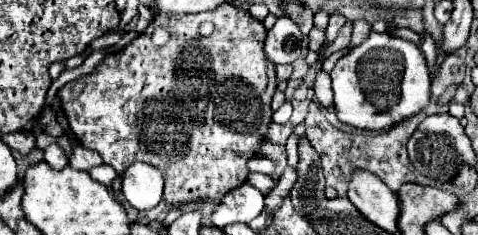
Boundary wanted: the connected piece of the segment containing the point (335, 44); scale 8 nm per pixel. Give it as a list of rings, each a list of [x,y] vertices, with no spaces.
[[[348,21],[342,29],[340,29],[340,33],[338,33],[338,37],[324,49],[324,57],[330,57],[332,53],[336,53],[336,51],[340,51],[340,49],[344,49],[348,43],[350,43],[350,35],[352,35],[352,23]]]

